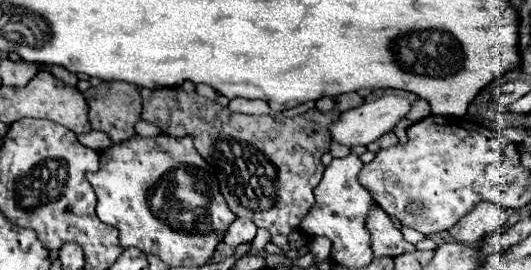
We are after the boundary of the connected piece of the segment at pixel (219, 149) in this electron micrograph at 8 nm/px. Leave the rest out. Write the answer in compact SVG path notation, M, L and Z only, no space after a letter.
M192 81L182 83L174 89L140 89L142 95L142 119L148 123L158 125L164 133L174 137L194 137L194 145L198 153L214 167L220 191L228 203L228 207L234 211L236 217L248 217L258 227L266 227L272 231L272 235L290 235L300 227L300 221L312 209L314 205L314 189L318 187L324 165L322 155L330 147L330 135L328 127L338 119L338 111L318 111L316 107L296 115L296 117L284 117L282 113L272 115L242 115L234 113L228 107L220 105L218 101L210 101L206 97L200 97L196 93L196 87Z

